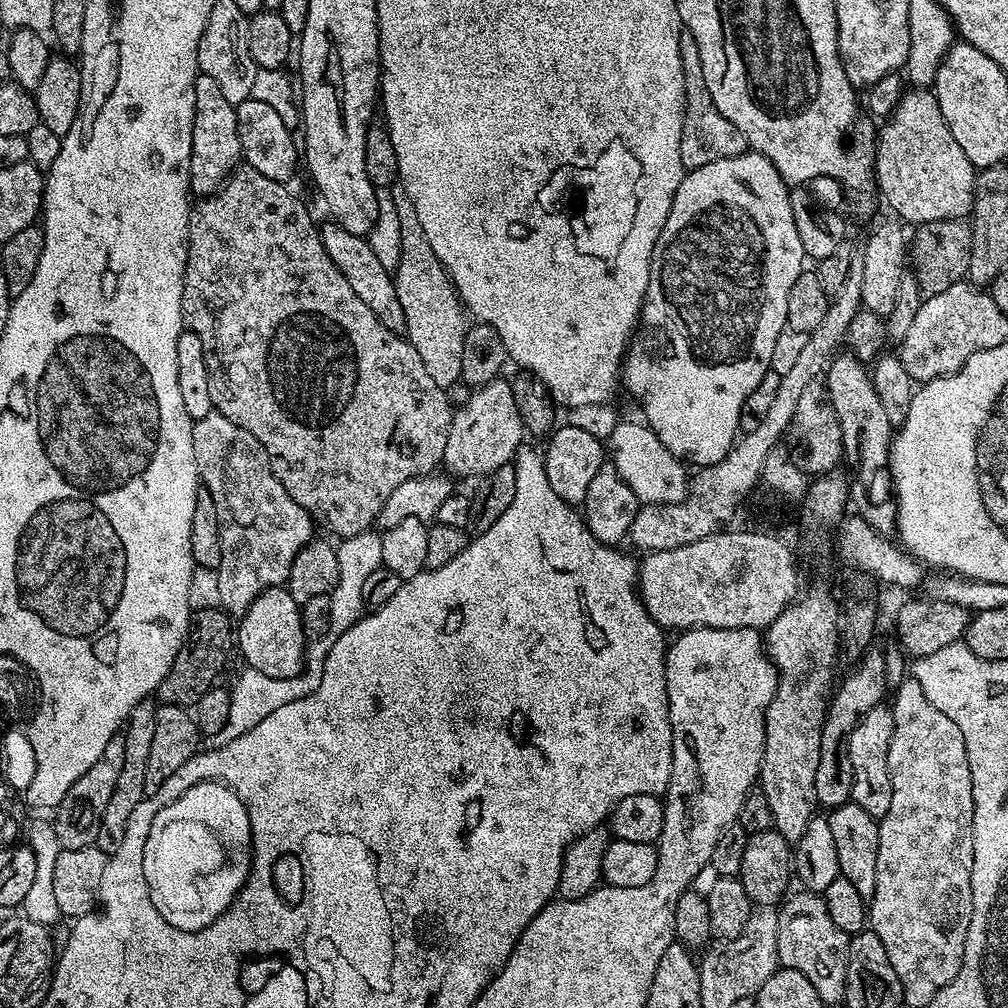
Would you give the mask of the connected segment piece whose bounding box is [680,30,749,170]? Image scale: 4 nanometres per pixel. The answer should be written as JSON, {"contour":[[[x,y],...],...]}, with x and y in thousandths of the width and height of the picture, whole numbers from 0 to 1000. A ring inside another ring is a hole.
{"contour":[[[681,30],[675,34],[675,53],[677,54],[677,73],[679,74],[679,120],[677,121],[677,161],[680,168],[686,169],[692,165],[700,165],[700,161],[712,161],[712,157],[724,157],[743,150],[742,139],[724,121],[724,117],[716,117],[704,97],[704,89],[700,89],[700,77],[696,77],[696,58],[692,54],[692,42],[688,42],[688,34]]]}

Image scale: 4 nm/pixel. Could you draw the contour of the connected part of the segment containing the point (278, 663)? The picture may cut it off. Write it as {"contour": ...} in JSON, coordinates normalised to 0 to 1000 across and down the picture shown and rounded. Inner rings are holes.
{"contour":[[[285,582],[266,583],[254,593],[246,606],[237,612],[232,635],[236,647],[242,650],[242,659],[268,673],[292,673],[302,665],[304,636],[298,608],[299,600],[288,593]]]}

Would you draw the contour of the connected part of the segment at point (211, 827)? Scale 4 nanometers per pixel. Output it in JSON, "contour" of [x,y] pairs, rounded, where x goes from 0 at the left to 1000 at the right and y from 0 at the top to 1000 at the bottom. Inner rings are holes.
{"contour":[[[217,775],[190,780],[150,813],[149,825],[142,839],[142,866],[152,904],[160,907],[174,922],[195,925],[210,918],[242,881],[249,859],[250,820],[246,805],[234,786]]]}

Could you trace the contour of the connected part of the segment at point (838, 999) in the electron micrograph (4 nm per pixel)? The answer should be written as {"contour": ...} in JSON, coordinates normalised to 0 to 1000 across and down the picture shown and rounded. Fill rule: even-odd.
{"contour":[[[801,883],[787,884],[773,898],[771,953],[784,962],[792,962],[812,982],[812,990],[819,998],[836,997],[839,986],[842,926],[827,919],[816,888]]]}

